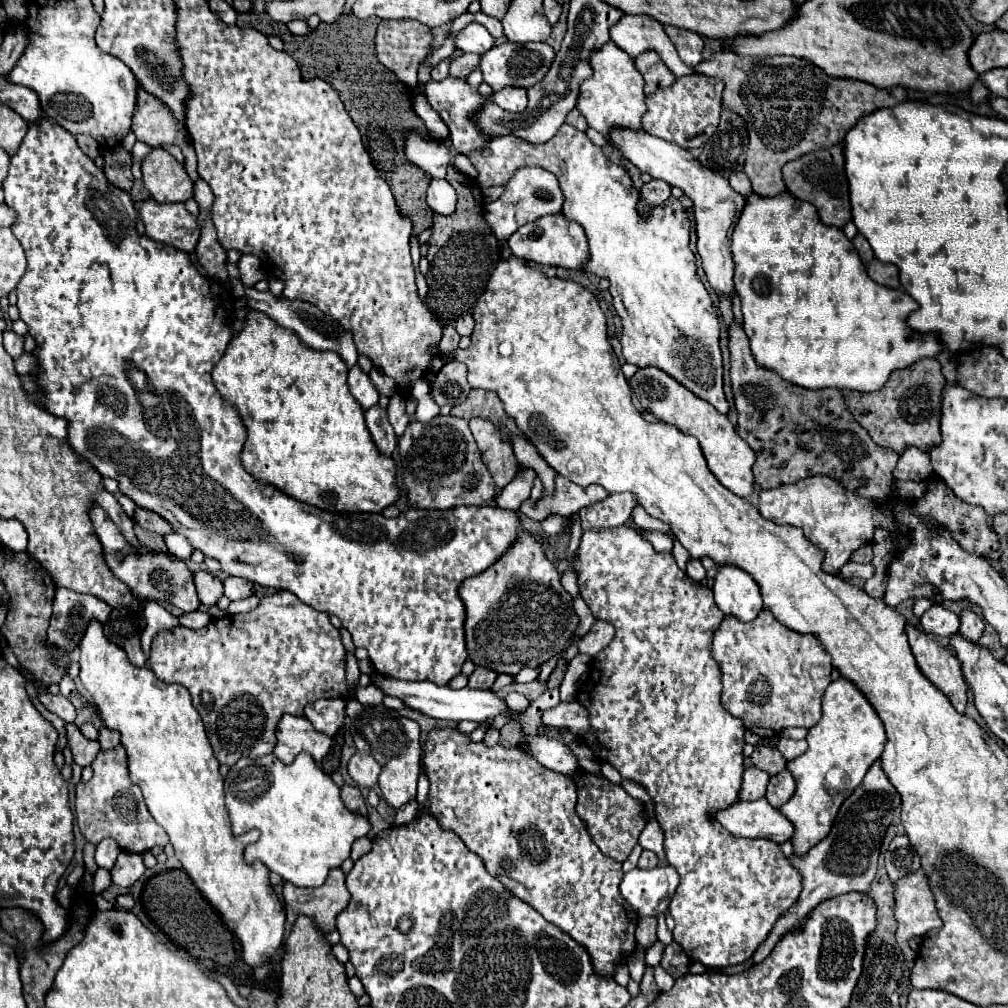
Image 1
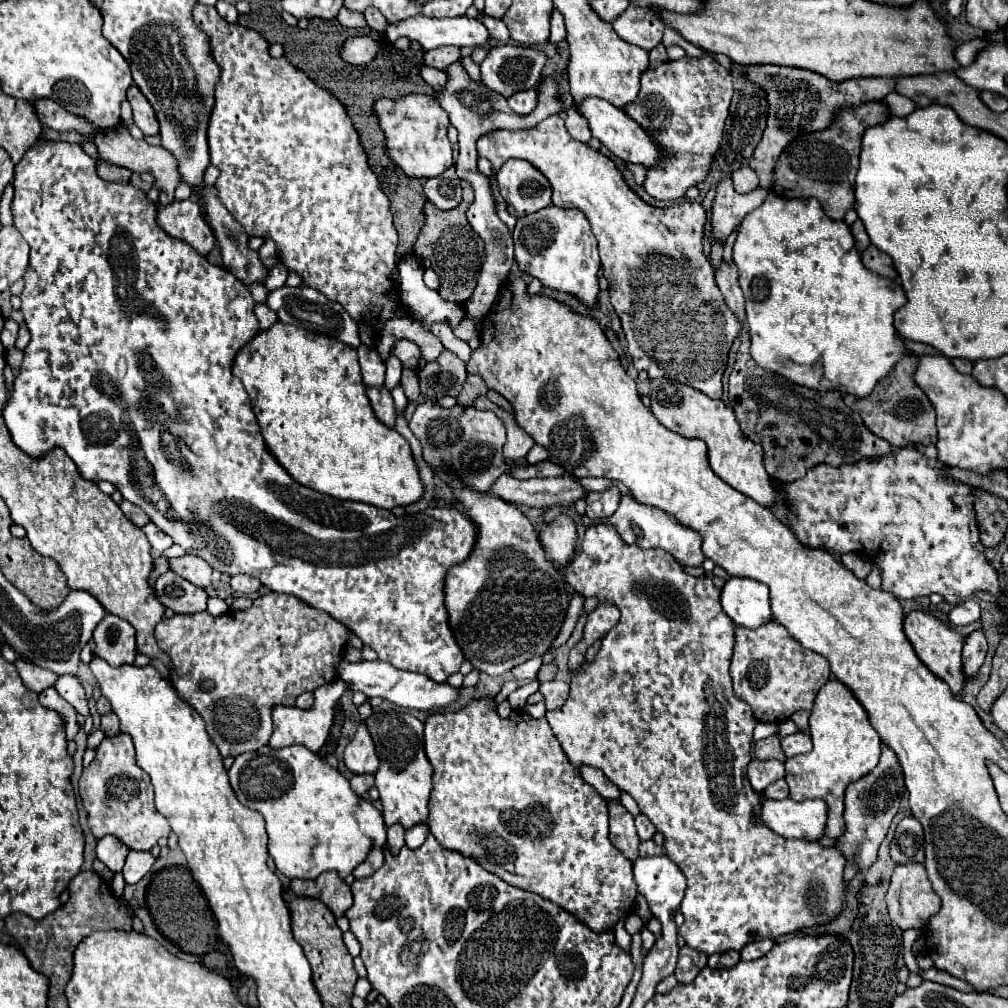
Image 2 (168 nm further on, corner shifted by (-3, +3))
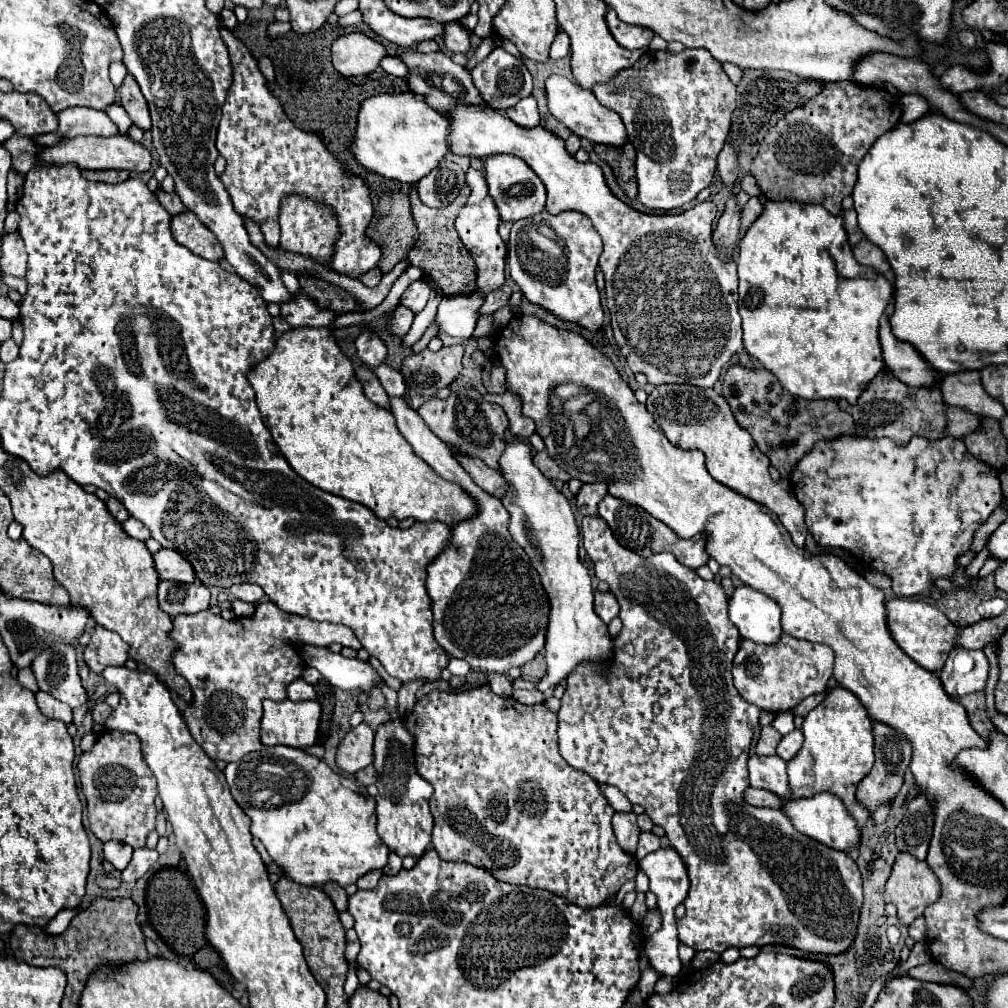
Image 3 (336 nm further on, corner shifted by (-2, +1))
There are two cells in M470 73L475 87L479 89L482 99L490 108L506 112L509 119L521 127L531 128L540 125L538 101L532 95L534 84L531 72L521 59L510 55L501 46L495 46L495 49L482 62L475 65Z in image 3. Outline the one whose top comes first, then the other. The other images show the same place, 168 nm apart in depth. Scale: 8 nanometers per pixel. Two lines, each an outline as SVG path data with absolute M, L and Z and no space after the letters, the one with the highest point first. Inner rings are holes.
M495 46L495 49L482 62L475 65L470 73L484 102L487 102L490 108L501 112L506 112L510 107L514 107L520 99L532 95L534 89L531 72L528 71L527 66L521 59L510 55L501 46Z
M528 95L527 98L520 99L514 107L506 110L506 115L511 121L521 127L535 127L540 125L540 112L538 110L538 101L534 95Z

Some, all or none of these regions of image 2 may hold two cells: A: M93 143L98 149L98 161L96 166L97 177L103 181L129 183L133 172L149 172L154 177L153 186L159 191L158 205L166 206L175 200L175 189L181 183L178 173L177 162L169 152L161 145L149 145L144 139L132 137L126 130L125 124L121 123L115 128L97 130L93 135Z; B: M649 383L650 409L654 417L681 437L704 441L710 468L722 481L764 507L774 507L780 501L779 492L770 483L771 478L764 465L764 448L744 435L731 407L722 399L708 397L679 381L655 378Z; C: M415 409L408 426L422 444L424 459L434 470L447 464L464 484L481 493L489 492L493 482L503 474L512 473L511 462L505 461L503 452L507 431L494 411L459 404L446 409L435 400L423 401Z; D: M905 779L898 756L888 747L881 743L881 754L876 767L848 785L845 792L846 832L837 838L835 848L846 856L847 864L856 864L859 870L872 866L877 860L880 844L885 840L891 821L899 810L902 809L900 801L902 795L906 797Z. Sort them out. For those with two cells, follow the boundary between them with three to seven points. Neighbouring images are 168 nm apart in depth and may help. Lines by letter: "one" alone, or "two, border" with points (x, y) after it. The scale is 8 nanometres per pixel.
A: two, border (98, 161), (105, 160), (108, 163), (118, 164), (123, 168), (133, 171)
B: one
C: one
D: one

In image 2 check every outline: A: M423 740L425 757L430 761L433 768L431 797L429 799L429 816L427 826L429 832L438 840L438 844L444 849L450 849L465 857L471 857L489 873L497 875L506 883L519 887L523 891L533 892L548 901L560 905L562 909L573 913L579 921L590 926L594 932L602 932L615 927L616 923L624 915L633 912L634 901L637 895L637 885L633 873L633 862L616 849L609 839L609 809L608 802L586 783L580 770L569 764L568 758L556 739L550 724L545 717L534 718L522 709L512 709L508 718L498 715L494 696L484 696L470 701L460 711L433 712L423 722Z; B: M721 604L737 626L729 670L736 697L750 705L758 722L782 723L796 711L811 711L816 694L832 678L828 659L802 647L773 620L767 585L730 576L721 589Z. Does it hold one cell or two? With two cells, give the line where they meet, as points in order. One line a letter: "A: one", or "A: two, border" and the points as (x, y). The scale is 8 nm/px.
A: one
B: two, border (772, 620), (755, 629), (737, 626)

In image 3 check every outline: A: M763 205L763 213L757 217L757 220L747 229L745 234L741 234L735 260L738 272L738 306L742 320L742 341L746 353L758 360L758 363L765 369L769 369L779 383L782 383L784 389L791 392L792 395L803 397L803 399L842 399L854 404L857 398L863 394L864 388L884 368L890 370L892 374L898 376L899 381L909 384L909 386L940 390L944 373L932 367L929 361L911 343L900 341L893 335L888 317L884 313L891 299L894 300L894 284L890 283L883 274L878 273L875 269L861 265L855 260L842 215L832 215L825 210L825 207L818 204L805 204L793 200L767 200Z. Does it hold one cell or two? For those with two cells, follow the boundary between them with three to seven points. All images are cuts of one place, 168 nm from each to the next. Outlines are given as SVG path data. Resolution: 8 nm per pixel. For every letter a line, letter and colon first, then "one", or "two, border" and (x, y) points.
A: two, border (884, 314), (879, 319), (878, 329), (879, 346), (884, 367)

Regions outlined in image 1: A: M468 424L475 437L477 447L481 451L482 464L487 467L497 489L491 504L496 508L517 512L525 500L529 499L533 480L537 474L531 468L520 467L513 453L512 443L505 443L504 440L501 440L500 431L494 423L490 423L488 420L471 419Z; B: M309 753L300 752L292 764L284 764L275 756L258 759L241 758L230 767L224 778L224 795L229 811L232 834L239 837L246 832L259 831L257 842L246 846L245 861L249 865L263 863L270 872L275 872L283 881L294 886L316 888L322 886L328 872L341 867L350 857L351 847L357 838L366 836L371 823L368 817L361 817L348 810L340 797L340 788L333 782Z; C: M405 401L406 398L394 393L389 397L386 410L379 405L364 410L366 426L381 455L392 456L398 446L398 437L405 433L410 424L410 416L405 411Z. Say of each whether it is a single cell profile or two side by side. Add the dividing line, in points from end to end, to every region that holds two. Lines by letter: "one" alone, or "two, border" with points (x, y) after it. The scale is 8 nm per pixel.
A: two, border (521, 468), (509, 483), (497, 490)
B: one
C: two, border (386, 410), (386, 416), (392, 430), (398, 436)

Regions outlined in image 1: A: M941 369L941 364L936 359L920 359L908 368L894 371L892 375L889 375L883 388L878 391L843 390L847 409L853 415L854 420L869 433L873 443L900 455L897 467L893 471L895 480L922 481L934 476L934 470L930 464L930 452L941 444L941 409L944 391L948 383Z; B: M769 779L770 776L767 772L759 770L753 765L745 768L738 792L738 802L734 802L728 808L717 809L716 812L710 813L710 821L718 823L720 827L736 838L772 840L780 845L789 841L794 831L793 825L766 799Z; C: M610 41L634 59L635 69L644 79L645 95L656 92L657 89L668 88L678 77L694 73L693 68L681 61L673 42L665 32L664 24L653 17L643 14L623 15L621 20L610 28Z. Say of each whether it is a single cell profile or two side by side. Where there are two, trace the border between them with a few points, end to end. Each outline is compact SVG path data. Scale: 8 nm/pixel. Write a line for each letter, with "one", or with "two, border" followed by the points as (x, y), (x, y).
A: two, border (929, 453), (910, 446), (900, 455)
B: two, border (765, 797), (760, 797), (756, 800), (738, 801)
C: two, border (634, 59), (640, 53), (651, 50), (677, 77)

